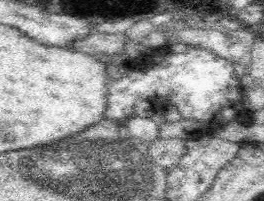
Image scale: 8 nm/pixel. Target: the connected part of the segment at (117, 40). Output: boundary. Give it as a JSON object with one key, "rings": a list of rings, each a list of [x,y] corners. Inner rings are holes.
{"rings":[[[88,33],[86,37],[82,37],[82,39],[76,39],[74,43],[70,43],[70,46],[66,46],[66,48],[70,48],[72,51],[78,51],[80,53],[86,53],[90,56],[96,55],[108,55],[114,56],[115,54],[119,54],[123,52],[124,43],[126,43],[127,37],[124,34],[111,34],[111,33]]]}

